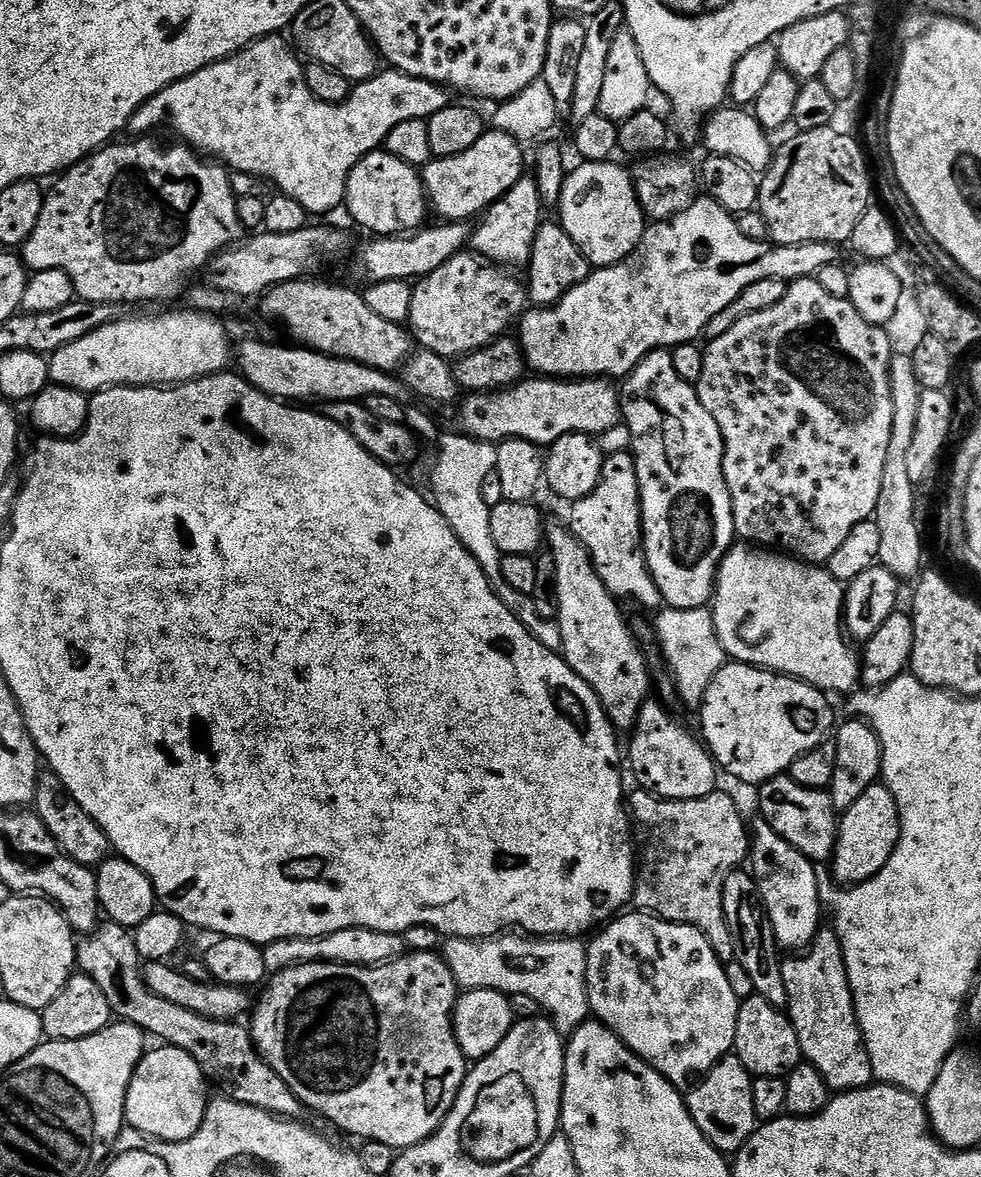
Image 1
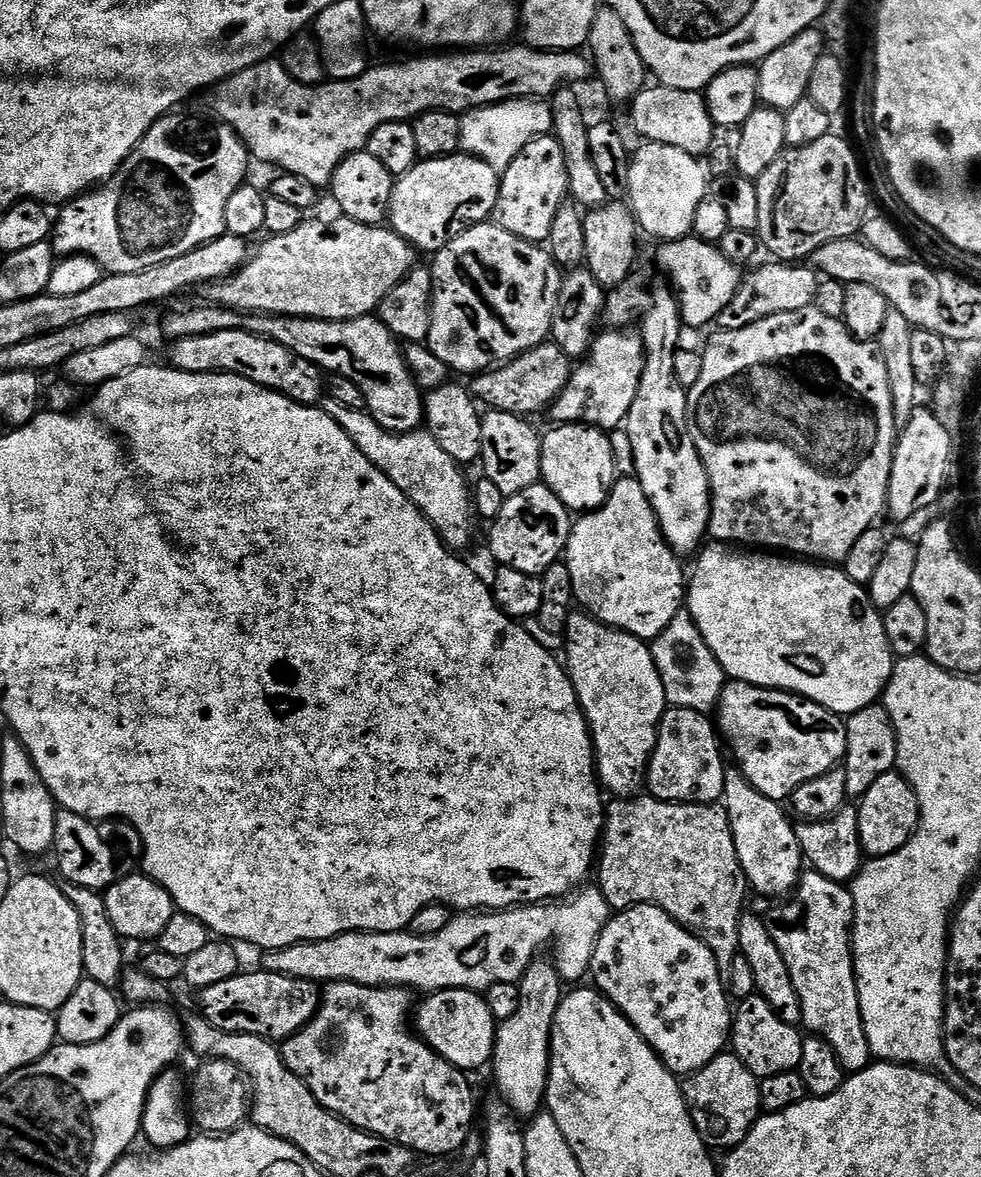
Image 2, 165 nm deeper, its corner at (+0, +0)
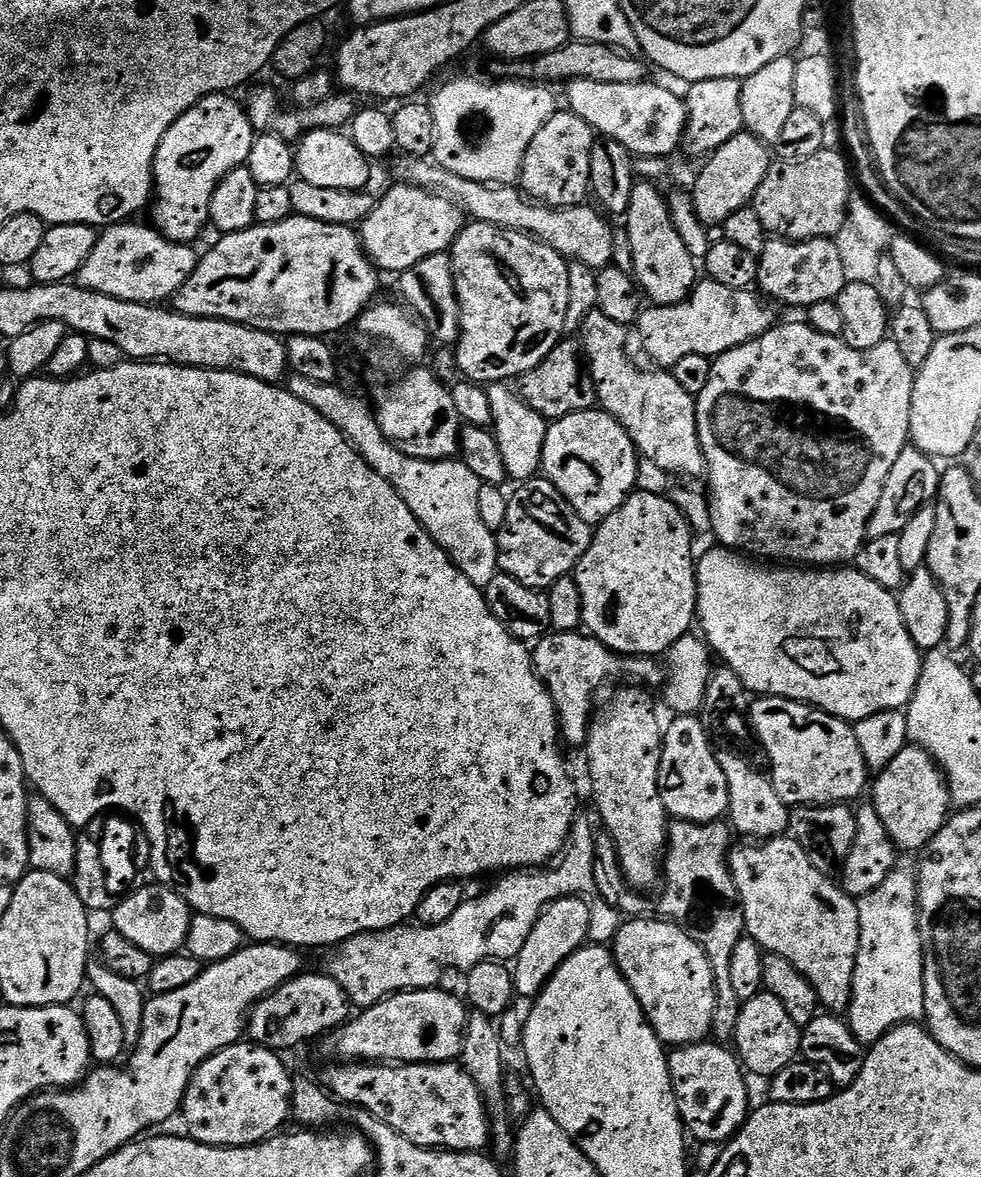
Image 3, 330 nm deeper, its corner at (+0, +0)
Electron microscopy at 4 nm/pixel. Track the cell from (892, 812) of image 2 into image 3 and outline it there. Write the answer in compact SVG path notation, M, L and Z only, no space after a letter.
M915 746L904 748L902 754L875 777L870 788L870 803L878 810L878 818L882 818L882 826L886 826L886 834L890 834L897 849L904 851L905 848L908 852L927 849L948 821L953 807L952 793L939 764L929 752Z

